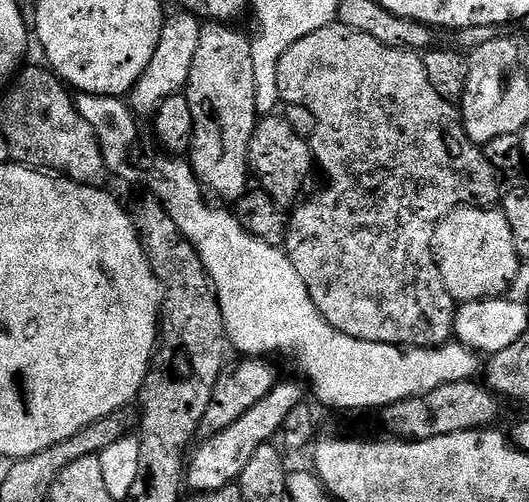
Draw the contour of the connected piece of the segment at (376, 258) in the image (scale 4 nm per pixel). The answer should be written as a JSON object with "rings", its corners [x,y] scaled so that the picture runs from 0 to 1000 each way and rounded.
{"rings":[[[639,42],[569,74],[560,86],[546,90],[546,98],[539,98],[524,129],[524,177],[537,207],[567,205],[595,227],[595,263],[584,269],[584,283],[601,335],[605,329],[618,347],[618,373],[607,375],[597,388],[582,386],[563,406],[567,412],[558,422],[548,422],[539,454],[541,504],[554,520],[561,544],[569,544],[569,560],[577,560],[584,592],[595,602],[603,622],[639,659],[650,659],[671,673],[756,687],[836,687],[847,681],[860,657],[864,600],[853,590],[834,552],[834,536],[822,512],[822,460],[830,442],[870,406],[936,408],[947,396],[945,343],[928,323],[922,303],[887,273],[870,215],[854,199],[834,193],[834,185],[819,173],[819,161],[811,157],[811,145],[800,127],[800,110],[790,100],[739,94],[713,74],[701,74],[698,66],[660,58],[660,50]]]}

